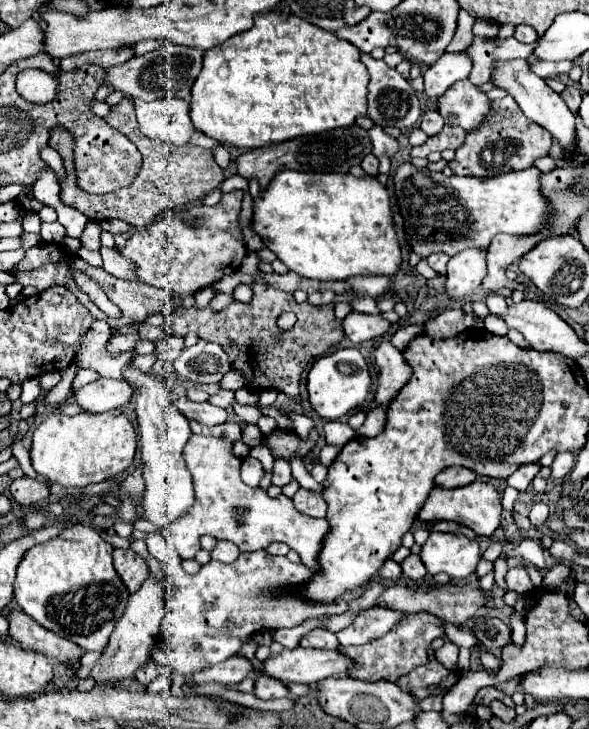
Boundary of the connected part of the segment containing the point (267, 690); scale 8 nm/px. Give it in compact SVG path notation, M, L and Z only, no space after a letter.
M258 677L254 681L254 695L258 699L278 699L288 695L288 687L272 677Z

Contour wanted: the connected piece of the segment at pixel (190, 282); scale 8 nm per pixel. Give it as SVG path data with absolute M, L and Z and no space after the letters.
M230 191L224 193L214 207L196 205L136 229L120 249L120 255L132 261L134 275L146 285L176 291L184 297L214 285L222 277L232 275L246 255L242 233L238 229L242 195L242 191Z

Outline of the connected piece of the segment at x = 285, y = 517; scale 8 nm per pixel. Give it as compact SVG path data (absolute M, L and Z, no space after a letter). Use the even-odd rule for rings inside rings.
M192 435L182 451L182 457L192 473L196 501L180 519L176 519L176 523L165 526L161 535L174 547L180 559L194 559L194 555L200 551L202 535L232 541L240 547L240 551L258 551L266 549L274 541L280 541L294 549L308 569L320 571L318 553L326 533L330 531L330 523L326 519L312 519L298 513L292 499L284 495L272 499L264 489L248 487L240 479L240 459L230 453L230 445L232 441L228 439Z

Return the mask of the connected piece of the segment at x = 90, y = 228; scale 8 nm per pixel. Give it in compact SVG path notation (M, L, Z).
M88 223L86 225L86 229L84 229L84 233L82 233L82 237L80 237L80 241L82 241L82 245L84 247L88 247L88 249L100 249L100 233L102 233L102 229L100 229L100 225L98 223Z

